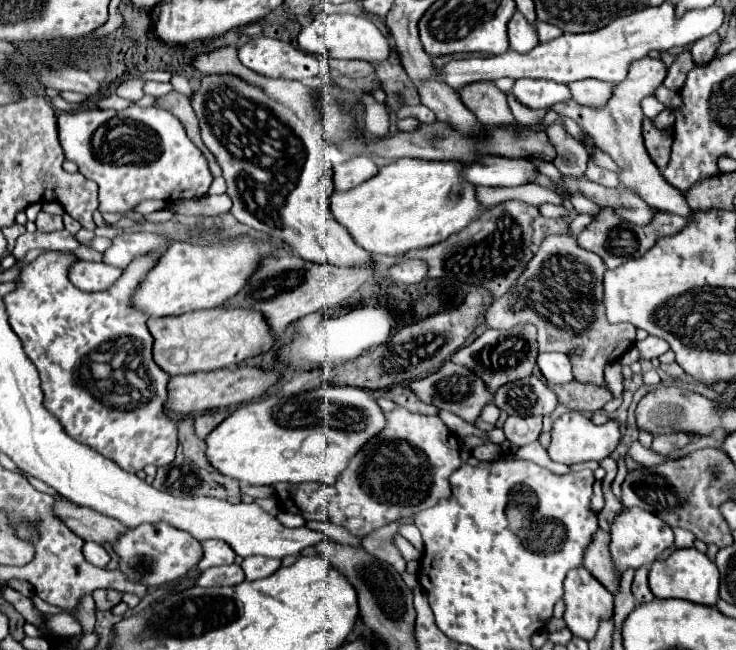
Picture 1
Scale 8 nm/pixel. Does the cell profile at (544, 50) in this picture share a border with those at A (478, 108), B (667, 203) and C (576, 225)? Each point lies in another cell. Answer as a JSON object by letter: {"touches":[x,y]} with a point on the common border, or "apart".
{"A":{"touches":[475,81]},"B":{"touches":[628,69]},"C":"apart"}

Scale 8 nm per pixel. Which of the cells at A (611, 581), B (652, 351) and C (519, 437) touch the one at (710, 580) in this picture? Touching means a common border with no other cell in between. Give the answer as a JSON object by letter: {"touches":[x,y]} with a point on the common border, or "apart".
{"A":"apart","B":"apart","C":"apart"}

